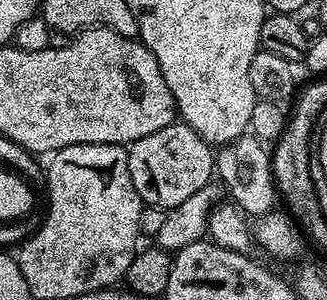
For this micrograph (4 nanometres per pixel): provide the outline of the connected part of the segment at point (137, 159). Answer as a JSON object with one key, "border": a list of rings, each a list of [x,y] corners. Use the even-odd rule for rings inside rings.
{"border":[[[175,123],[160,127],[160,131],[152,131],[152,135],[144,135],[144,139],[129,146],[128,171],[143,206],[168,210],[180,207],[184,199],[211,184],[216,173],[216,153],[192,126]]]}

